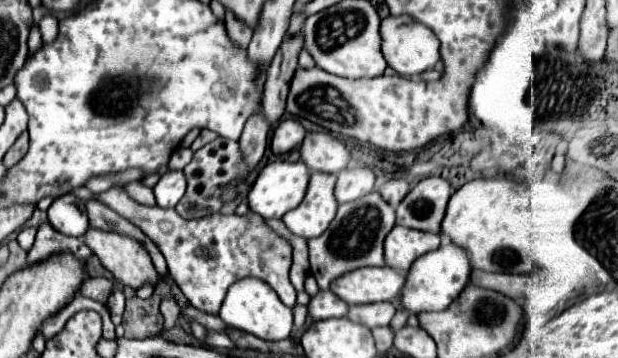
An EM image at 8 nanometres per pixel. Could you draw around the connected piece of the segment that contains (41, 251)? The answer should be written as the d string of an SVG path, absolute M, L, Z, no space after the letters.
M43 222L43 224L37 228L35 244L33 244L33 248L29 250L29 254L27 254L27 264L41 262L41 260L49 258L51 254L57 254L57 252L63 252L63 250L73 252L73 254L75 254L77 258L81 258L81 260L87 260L87 258L91 256L91 250L81 242L81 238L63 236L61 232L53 230L53 226L51 226L49 222Z

